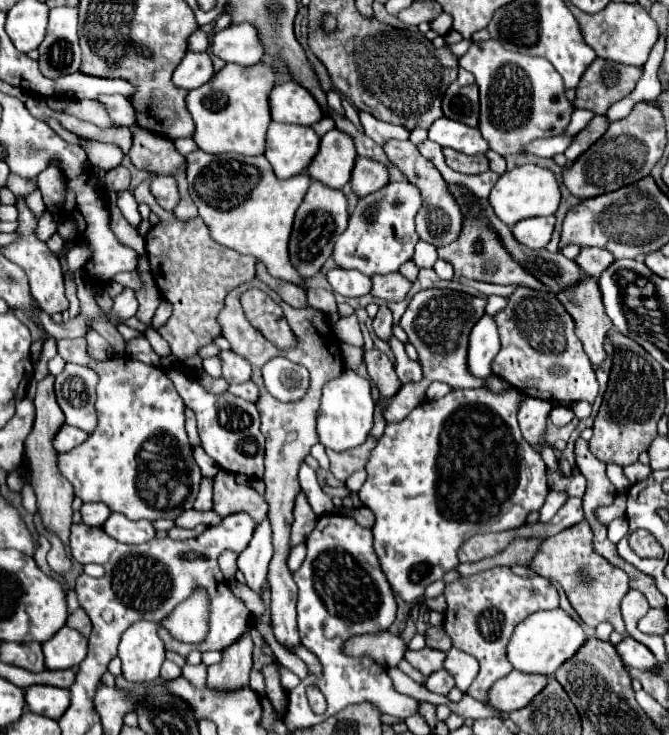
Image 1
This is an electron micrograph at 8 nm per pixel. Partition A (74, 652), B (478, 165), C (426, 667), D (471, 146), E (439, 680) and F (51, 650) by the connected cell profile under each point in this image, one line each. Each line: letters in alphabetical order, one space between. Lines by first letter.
A F
B
C
D
E

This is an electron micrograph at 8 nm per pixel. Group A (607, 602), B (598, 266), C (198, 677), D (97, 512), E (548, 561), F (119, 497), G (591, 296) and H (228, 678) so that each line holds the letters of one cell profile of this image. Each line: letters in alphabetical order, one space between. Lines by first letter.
A E
B
C
D
F
G
H

